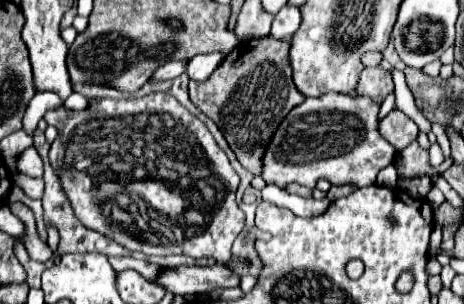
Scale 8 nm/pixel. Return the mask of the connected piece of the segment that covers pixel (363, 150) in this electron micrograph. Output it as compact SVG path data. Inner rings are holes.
M323 94L319 98L305 98L303 104L293 108L281 122L265 152L263 180L285 190L297 182L315 188L319 178L331 184L375 184L377 172L389 166L395 158L395 148L379 134L379 108L367 96Z

